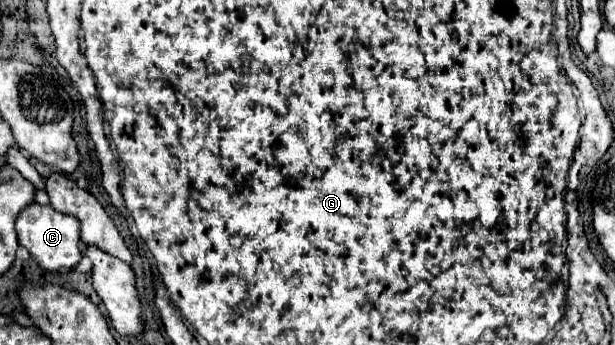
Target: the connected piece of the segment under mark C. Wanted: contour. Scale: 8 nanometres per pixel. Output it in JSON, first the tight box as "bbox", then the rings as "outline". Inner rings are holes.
{"bbox":[16,203,82,271],"outline":[[[30,203],[28,207],[24,207],[24,211],[16,219],[16,233],[18,243],[26,247],[30,255],[36,259],[36,263],[46,271],[58,271],[60,267],[72,269],[82,259],[82,253],[78,249],[80,243],[78,219],[74,219],[74,215],[60,213],[50,205]]]}

